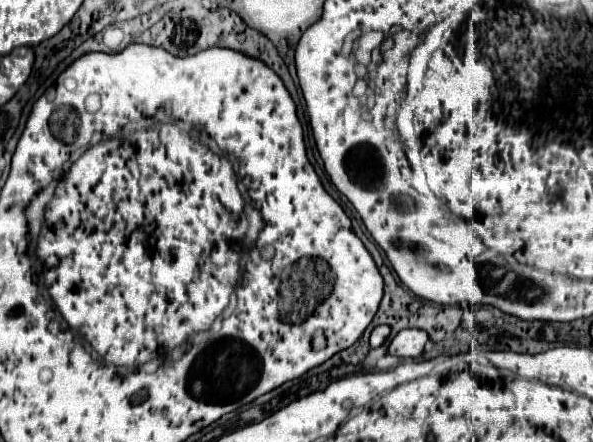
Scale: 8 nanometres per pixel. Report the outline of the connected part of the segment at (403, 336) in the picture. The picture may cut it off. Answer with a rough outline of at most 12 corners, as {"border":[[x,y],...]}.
{"border":[[421,329],[399,331],[389,353],[419,357],[429,341]]}

